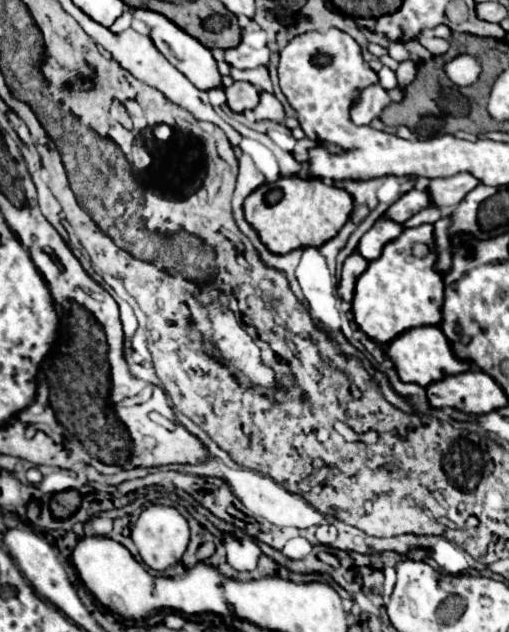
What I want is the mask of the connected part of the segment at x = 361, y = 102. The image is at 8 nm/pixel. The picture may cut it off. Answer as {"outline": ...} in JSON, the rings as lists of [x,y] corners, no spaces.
{"outline":[[[369,86],[369,88],[365,88],[365,94],[359,94],[359,100],[353,100],[351,120],[359,126],[369,124],[389,104],[391,104],[391,98],[387,96],[387,92],[381,86]]]}

